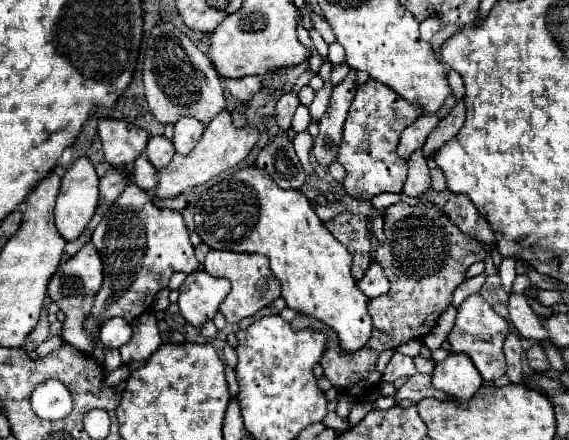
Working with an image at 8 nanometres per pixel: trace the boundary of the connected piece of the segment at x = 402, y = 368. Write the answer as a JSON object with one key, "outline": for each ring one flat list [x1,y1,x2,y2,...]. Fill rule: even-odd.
{"outline":[[395,352,395,356,387,364,387,382,395,382,401,376,413,376,415,372,417,372,417,368,413,364,413,358]]}

